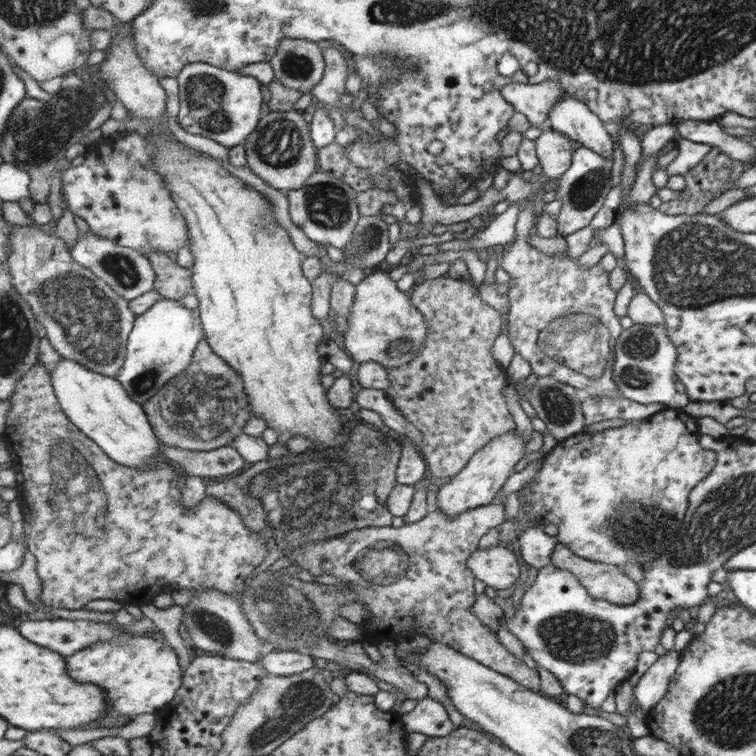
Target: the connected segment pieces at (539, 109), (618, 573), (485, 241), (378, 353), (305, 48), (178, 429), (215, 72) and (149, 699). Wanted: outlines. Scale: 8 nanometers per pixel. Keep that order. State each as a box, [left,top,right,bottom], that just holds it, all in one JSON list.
[[499,80,567,128],[549,543,639,605],[468,204,519,251],[341,267,428,367],[270,38,323,93],[141,338,253,451],[177,62,265,148],[71,634,184,716]]

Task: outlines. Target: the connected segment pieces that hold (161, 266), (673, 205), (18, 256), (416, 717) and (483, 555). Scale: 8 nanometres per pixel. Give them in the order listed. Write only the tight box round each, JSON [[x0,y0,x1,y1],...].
[[147,253,194,300],[661,147,746,215],[7,224,137,378],[397,697,455,738],[466,542,519,594]]

